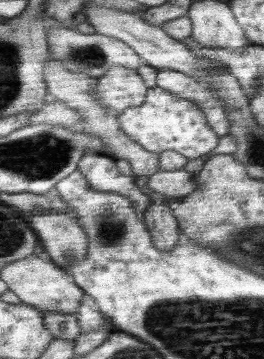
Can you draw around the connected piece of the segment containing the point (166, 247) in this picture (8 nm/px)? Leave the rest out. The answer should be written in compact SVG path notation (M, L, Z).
M148 176L134 177L136 177L136 187L152 199L152 204L150 204L150 208L146 210L146 214L144 214L142 219L149 228L152 244L160 252L172 252L176 242L178 242L180 228L178 221L174 218L174 214L166 206L166 198L168 197L148 190L148 186L146 186Z

